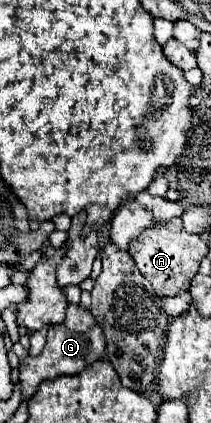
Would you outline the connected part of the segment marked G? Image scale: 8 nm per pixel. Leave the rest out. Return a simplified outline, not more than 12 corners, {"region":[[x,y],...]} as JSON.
{"region":[[69,304],[47,344],[21,362],[23,396],[105,358],[91,310]]}

